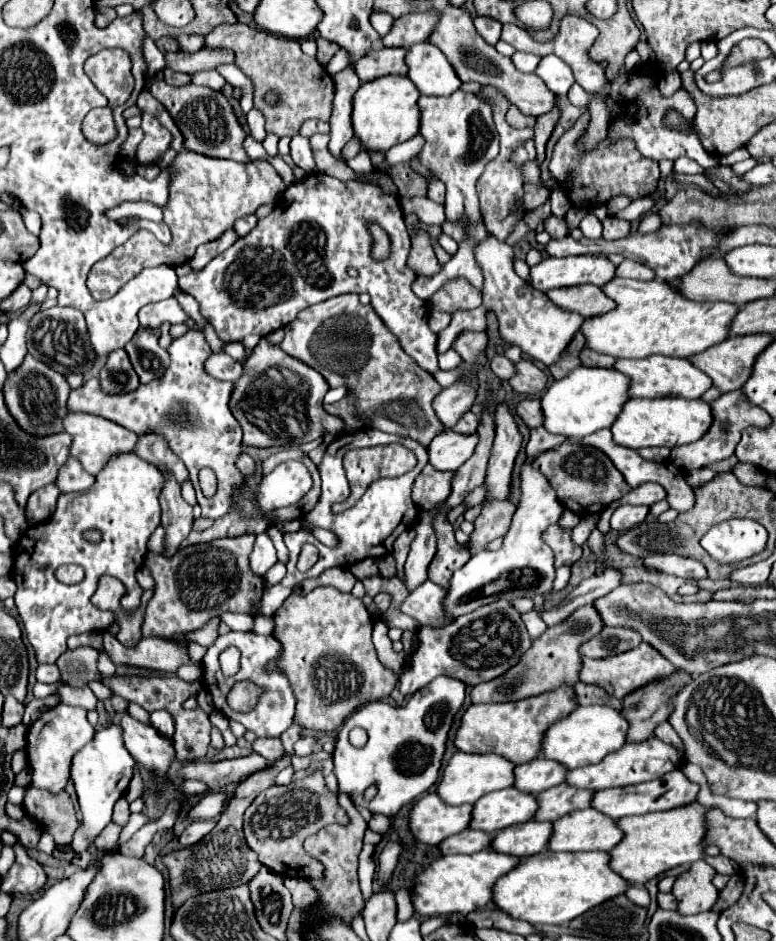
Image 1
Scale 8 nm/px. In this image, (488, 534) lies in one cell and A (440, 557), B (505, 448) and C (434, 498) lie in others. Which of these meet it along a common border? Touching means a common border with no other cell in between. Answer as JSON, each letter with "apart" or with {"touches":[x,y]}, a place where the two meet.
{"A":{"touches":[467,549]},"B":{"touches":[497,499]},"C":"apart"}

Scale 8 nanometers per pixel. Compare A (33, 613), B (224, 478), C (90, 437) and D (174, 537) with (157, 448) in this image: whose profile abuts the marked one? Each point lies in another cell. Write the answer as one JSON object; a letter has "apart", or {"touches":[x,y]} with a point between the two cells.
{"A":{"touches":[147,461]},"B":{"touches":[170,448]},"C":{"touches":[136,442]},"D":{"touches":[171,475]}}

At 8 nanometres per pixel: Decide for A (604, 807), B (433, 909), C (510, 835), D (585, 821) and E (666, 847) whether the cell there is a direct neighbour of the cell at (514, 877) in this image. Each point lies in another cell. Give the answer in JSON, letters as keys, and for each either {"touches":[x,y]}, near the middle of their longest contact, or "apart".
{"A":"apart","B":{"touches":[499,878]},"C":{"touches":[532,854]},"D":{"touches":[577,851]},"E":{"touches":[616,872]}}

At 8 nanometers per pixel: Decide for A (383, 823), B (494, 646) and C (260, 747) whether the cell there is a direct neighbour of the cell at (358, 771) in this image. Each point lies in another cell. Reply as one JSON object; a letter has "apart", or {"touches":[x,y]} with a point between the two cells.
{"A":{"touches":[382,814]},"B":{"touches":[435,678]},"C":"apart"}

